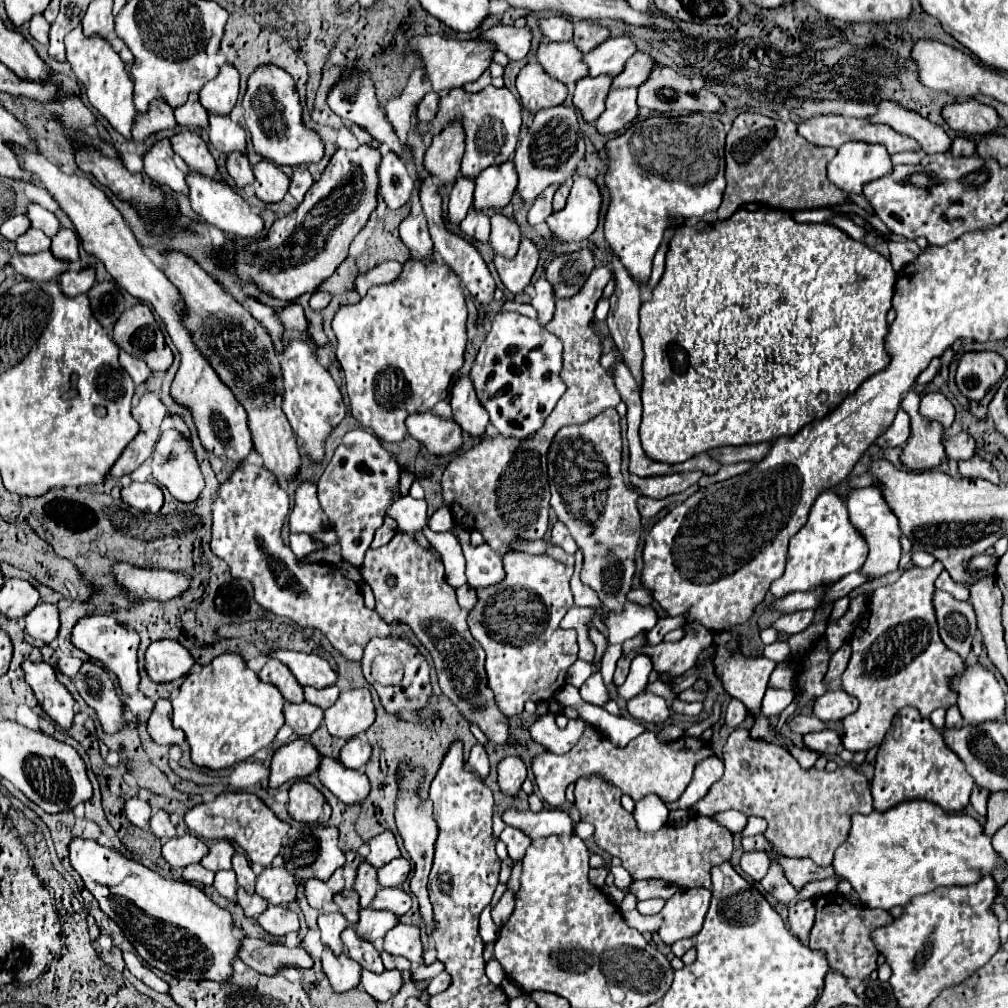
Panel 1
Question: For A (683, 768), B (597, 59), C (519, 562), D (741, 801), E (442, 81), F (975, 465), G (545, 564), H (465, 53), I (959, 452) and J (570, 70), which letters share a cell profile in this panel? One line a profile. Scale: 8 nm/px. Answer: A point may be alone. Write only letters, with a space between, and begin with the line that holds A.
A
B
C G
D
E H
F
I
J

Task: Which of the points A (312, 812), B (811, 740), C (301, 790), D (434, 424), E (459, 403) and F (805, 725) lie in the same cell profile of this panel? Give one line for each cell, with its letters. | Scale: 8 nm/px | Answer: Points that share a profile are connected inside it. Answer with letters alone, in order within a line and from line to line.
A C
B
D
E
F

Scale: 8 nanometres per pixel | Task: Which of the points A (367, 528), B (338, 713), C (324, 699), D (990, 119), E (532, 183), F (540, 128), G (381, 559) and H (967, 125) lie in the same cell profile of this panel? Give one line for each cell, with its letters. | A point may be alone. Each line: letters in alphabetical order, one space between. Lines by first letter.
A
B
C
D H
E F
G

